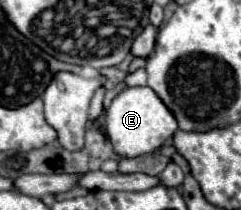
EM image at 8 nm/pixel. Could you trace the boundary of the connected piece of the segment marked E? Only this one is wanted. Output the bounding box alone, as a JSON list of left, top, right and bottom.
[105,87,179,159]

